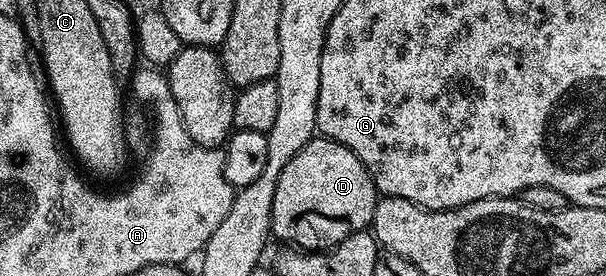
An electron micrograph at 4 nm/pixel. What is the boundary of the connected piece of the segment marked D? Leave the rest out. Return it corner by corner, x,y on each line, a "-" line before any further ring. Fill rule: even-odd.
321,135
314,136
297,155
282,169
281,176
274,180
274,201
271,234
293,248
305,252
327,252
339,246
340,235
365,230
371,226
378,192
369,177
365,164
346,149
340,142
334,142
-
304,160
304,203
290,203
290,174
-
312,211
320,211
320,229
324,233
337,235
316,235
316,219

